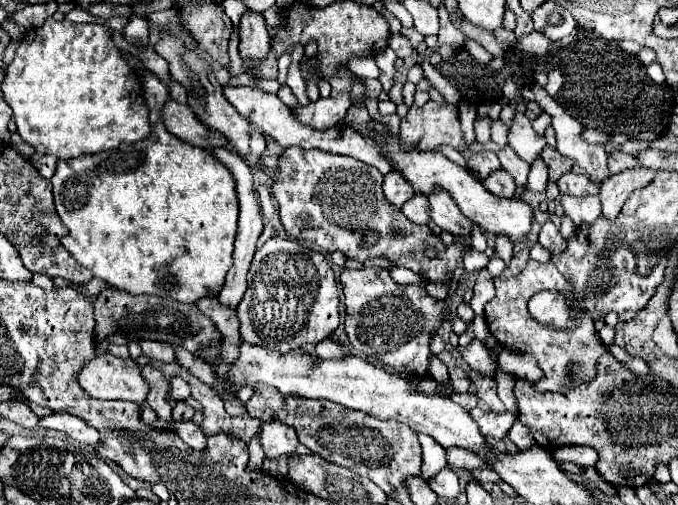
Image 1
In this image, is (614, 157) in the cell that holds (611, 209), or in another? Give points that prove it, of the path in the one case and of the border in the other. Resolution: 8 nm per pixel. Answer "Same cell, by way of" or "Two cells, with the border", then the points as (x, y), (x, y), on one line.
Two cells, with the border (610, 175), (619, 174), (619, 172), (624, 172), (625, 170), (638, 167)

